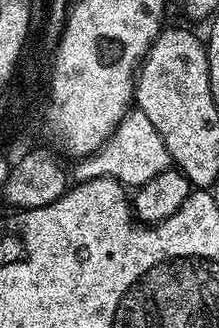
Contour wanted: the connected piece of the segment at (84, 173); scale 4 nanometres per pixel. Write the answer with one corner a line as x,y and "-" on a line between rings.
139,109
129,110
103,146
94,154
88,155
82,160
77,160
71,170
71,178
75,184
85,183
98,177
109,176
111,179
118,180
126,187
137,187
156,177
158,173
167,170
171,166
169,151
162,141
150,119

